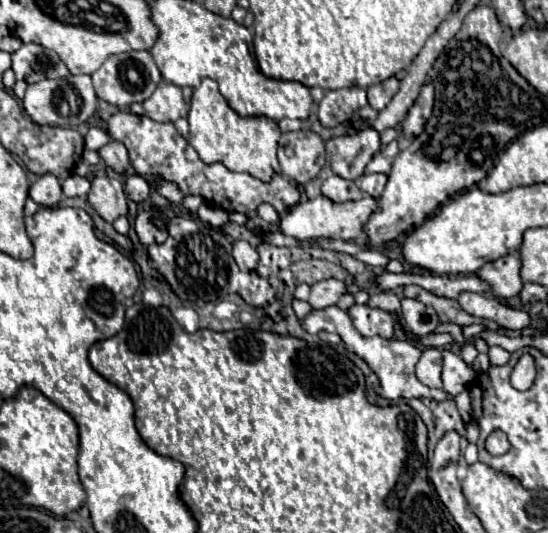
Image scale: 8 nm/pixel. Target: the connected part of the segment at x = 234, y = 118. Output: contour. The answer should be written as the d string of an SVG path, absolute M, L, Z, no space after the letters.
M204 78L198 88L194 88L188 112L190 124L190 144L198 152L198 156L206 162L220 162L232 172L246 172L262 182L270 182L272 174L280 172L276 146L282 132L274 120L270 118L242 118L238 116L224 96L218 90L218 84L210 78Z

